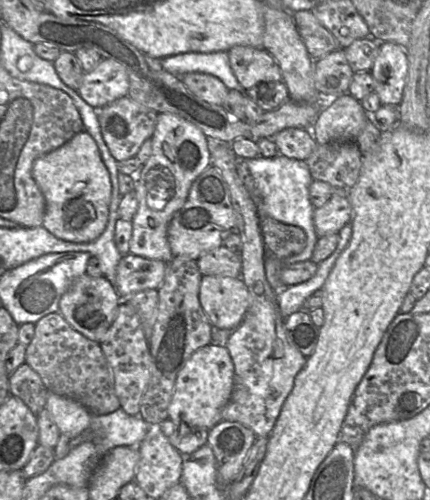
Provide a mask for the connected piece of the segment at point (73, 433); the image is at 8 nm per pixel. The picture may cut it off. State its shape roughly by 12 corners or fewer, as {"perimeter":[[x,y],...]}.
{"perimeter":[[48,392],[45,408],[72,439],[92,415],[75,400]]}

